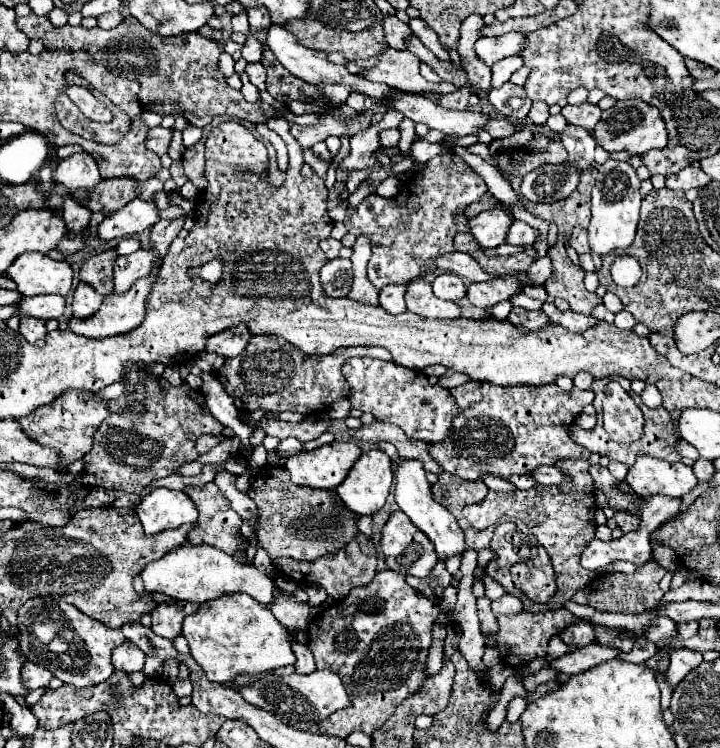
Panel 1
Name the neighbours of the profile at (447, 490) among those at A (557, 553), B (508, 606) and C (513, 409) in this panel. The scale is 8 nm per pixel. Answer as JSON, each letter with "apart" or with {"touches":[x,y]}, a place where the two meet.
{"A":{"touches":[472,503]},"B":"apart","C":{"touches":[462,477]}}

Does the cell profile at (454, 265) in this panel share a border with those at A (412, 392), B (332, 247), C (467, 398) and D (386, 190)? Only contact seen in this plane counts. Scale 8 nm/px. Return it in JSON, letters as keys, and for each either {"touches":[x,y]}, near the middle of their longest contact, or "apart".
{"A":"apart","B":"apart","C":"apart","D":"apart"}

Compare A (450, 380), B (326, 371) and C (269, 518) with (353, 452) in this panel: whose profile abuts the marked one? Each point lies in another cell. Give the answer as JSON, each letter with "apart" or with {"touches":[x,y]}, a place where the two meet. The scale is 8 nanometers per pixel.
{"A":"apart","B":"apart","C":{"touches":[304,485]}}

